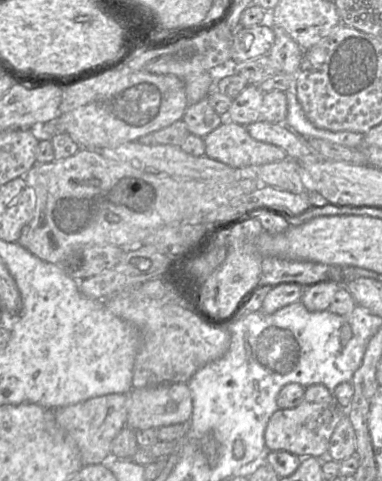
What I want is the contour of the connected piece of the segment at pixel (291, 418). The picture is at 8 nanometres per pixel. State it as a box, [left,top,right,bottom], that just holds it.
[264,385,344,457]

